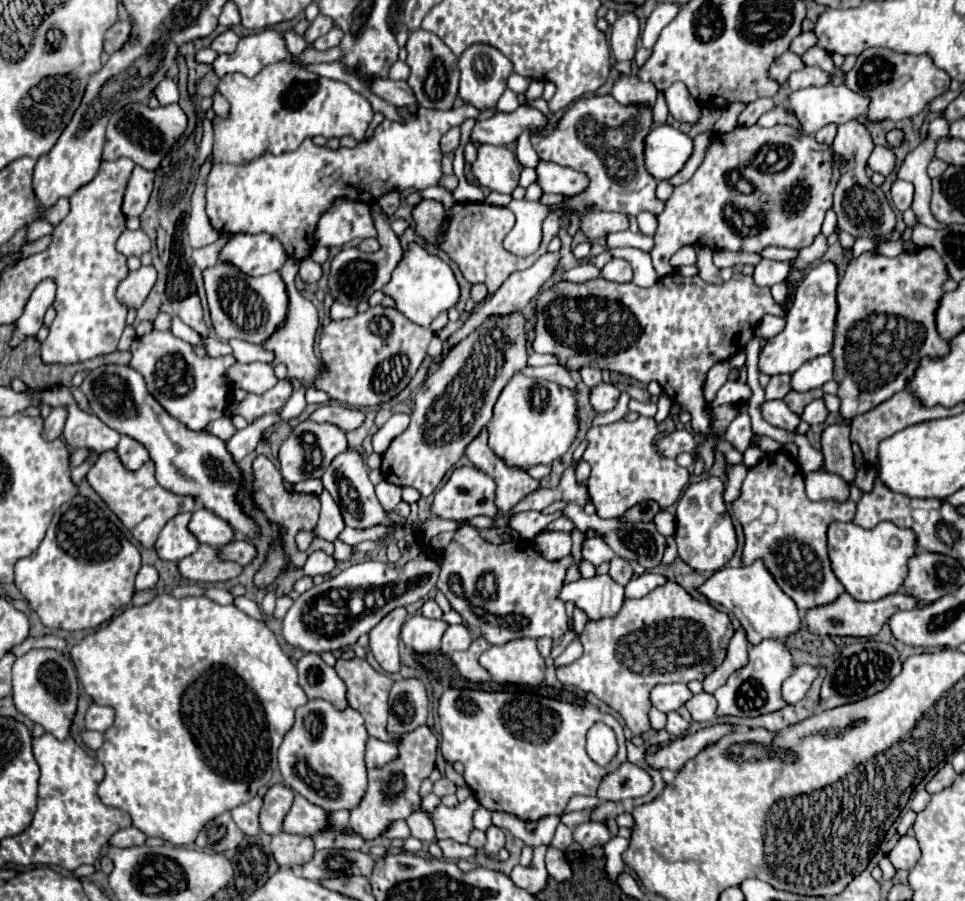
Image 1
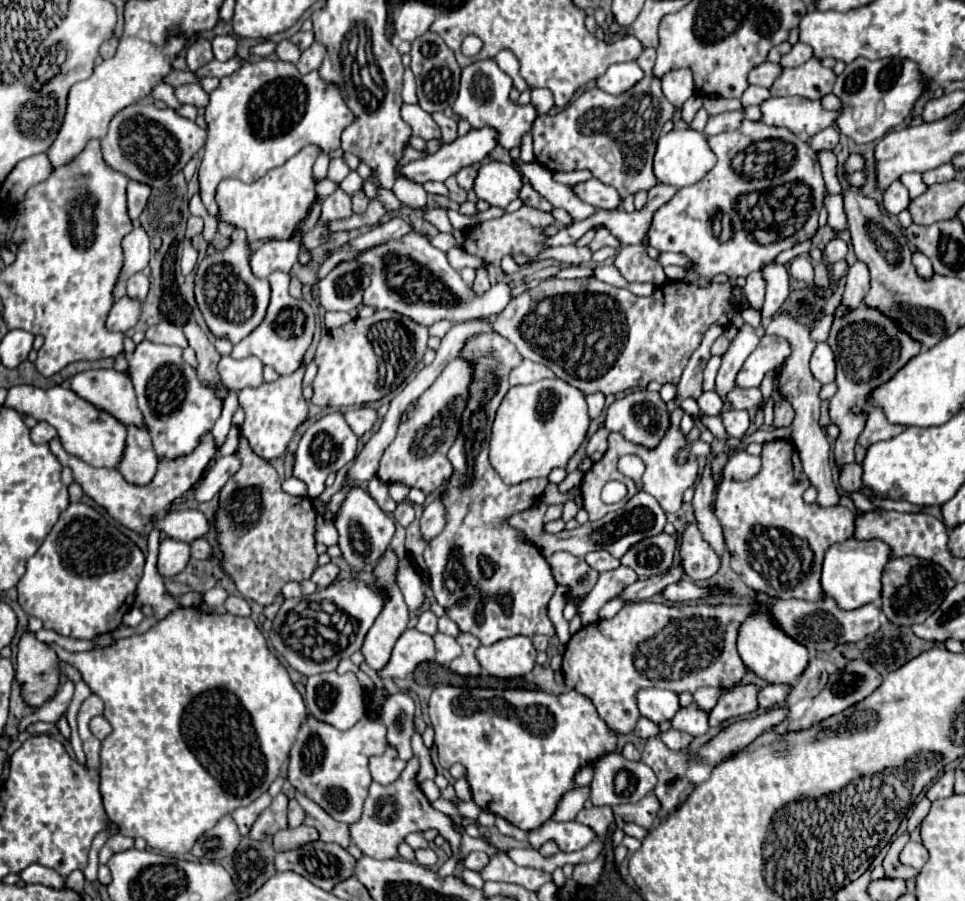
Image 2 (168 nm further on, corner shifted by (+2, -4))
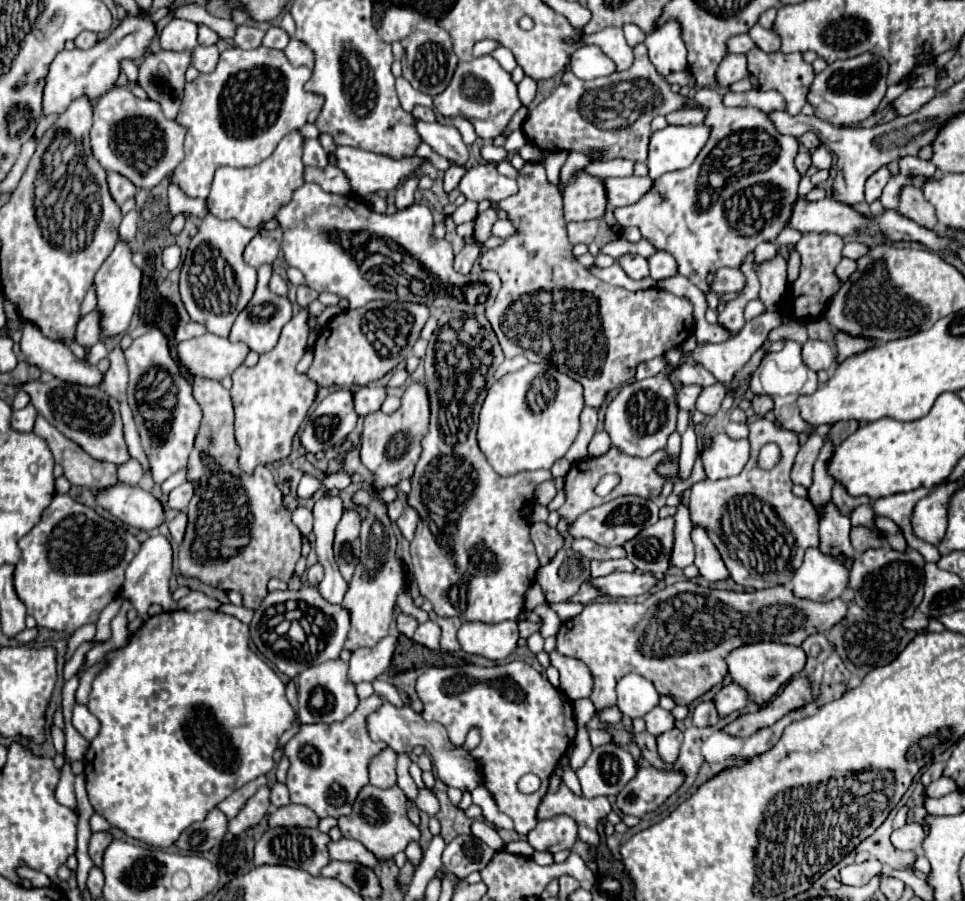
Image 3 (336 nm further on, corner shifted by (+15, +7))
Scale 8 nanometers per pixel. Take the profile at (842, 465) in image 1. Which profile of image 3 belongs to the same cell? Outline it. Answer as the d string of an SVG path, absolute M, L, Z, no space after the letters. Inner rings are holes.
M836 481L834 487L832 487L832 501L838 505L838 509L840 509L844 515L850 515L856 505L870 503L868 497L852 497L852 495L844 489L844 485L842 485L840 481Z

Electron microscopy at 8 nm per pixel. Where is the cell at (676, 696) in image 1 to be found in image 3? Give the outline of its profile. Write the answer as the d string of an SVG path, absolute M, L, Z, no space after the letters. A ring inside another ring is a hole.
M624 675L618 681L618 707L626 717L644 717L648 711L652 711L658 701L660 693L656 691L654 683L640 675Z

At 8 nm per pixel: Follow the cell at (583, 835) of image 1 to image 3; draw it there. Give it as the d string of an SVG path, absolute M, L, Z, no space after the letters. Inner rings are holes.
M556 815L552 819L538 819L536 827L526 835L528 843L538 851L562 851L572 849L578 839L576 821L568 815Z

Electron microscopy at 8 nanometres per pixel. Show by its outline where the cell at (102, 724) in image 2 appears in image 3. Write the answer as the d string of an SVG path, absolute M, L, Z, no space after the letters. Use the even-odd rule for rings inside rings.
M76 705L74 707L74 715L72 715L72 725L80 731L80 735L88 741L92 741L100 729L100 721L88 711L88 707L84 705Z

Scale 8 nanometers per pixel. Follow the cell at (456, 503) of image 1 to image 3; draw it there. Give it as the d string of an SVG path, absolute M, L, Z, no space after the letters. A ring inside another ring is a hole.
M406 507L406 509L404 509L404 513L400 515L400 519L396 521L396 525L400 527L402 535L404 535L408 541L412 541L412 537L414 537L414 531L416 531L416 525L418 525L418 521L420 521L420 517L418 517L416 509L412 509L412 507Z

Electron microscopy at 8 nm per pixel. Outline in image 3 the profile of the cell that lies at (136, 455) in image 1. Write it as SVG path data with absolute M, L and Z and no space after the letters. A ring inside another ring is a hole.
M130 459L118 467L118 477L126 485L138 485L142 475L144 475L144 469L136 459Z

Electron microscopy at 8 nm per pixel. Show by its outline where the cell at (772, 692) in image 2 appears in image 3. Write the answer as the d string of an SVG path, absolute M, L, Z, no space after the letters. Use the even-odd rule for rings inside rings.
M730 683L730 685L720 689L720 693L714 697L714 701L716 701L720 715L730 715L732 711L744 709L746 703L750 701L750 697L748 697L748 691L742 685Z

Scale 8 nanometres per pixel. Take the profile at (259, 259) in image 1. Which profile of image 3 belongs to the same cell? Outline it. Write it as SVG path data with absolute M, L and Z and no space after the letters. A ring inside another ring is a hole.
M280 231L258 233L244 249L244 261L252 267L260 267L262 263L272 263L280 251L280 237L282 237Z

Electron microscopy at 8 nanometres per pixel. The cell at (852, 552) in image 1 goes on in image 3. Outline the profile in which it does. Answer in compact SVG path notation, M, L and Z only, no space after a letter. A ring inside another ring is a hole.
M820 547L806 551L802 567L792 577L792 591L818 603L828 603L848 589L850 561L844 553L822 553Z

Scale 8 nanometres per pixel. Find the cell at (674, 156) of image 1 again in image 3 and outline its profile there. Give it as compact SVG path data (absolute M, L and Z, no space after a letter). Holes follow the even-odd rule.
M668 125L666 129L654 131L650 137L650 149L646 161L650 169L650 179L690 167L698 157L698 153L702 151L702 147L706 145L708 135L710 129L706 125L696 127Z

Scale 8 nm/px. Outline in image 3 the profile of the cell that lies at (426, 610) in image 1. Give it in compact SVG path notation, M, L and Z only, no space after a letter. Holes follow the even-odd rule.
M400 613L396 621L398 621L398 631L400 631L400 633L404 633L406 637L412 637L412 635L414 635L414 631L416 631L416 627L418 627L418 621L416 621L412 615Z

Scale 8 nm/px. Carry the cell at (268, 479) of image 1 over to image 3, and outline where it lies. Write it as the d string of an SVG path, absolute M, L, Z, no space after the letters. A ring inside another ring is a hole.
M194 375L192 385L194 399L202 407L204 419L188 461L188 479L194 483L194 497L186 511L188 529L184 535L184 543L180 545L180 571L182 575L198 577L208 585L238 591L244 595L244 607L258 609L264 597L268 595L266 585L270 577L278 577L282 581L288 581L292 577L296 561L300 559L302 535L292 523L292 511L284 507L282 491L276 487L276 481L268 467L258 465L254 473L246 473L240 469L240 447L234 437L234 409L230 393L218 381L200 375Z

